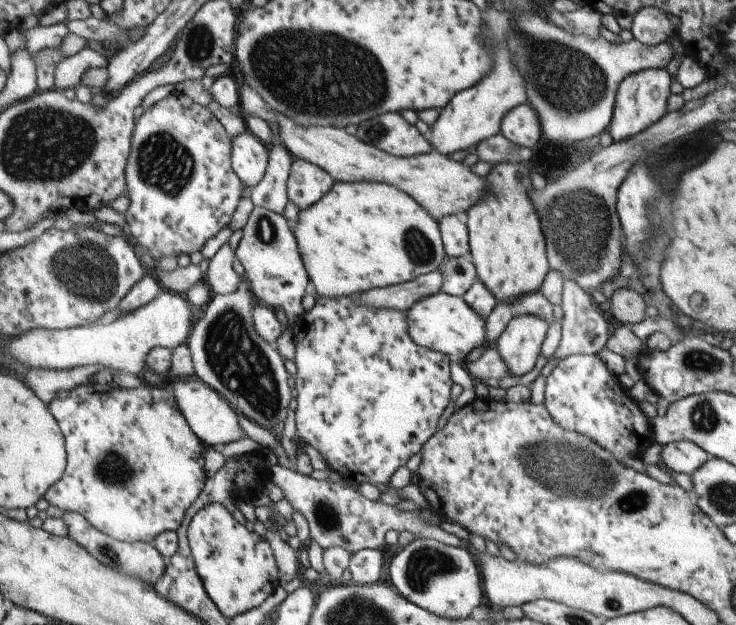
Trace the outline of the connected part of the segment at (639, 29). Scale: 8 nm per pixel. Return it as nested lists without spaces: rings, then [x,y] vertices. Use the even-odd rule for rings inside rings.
[[[657,6],[643,8],[633,16],[631,31],[634,38],[646,45],[658,45],[675,35],[677,30]]]

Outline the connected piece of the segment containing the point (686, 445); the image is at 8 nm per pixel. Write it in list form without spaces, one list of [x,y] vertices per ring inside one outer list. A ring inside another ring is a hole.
[[[675,441],[662,445],[661,465],[668,471],[693,474],[710,456],[693,442]]]

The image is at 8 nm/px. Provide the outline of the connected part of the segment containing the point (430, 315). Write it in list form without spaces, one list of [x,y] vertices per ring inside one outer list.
[[[443,291],[428,296],[412,306],[407,316],[407,324],[409,324],[409,336],[418,345],[448,354],[460,362],[463,362],[463,358],[471,350],[483,346],[486,341],[490,342],[490,337],[487,336],[486,318],[481,313],[475,312],[475,308],[471,308],[464,297]]]

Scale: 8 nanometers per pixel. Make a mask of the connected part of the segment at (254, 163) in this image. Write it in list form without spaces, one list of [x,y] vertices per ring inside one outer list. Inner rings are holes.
[[[249,130],[235,136],[233,141],[231,160],[235,172],[246,186],[257,186],[269,164],[269,146]]]

